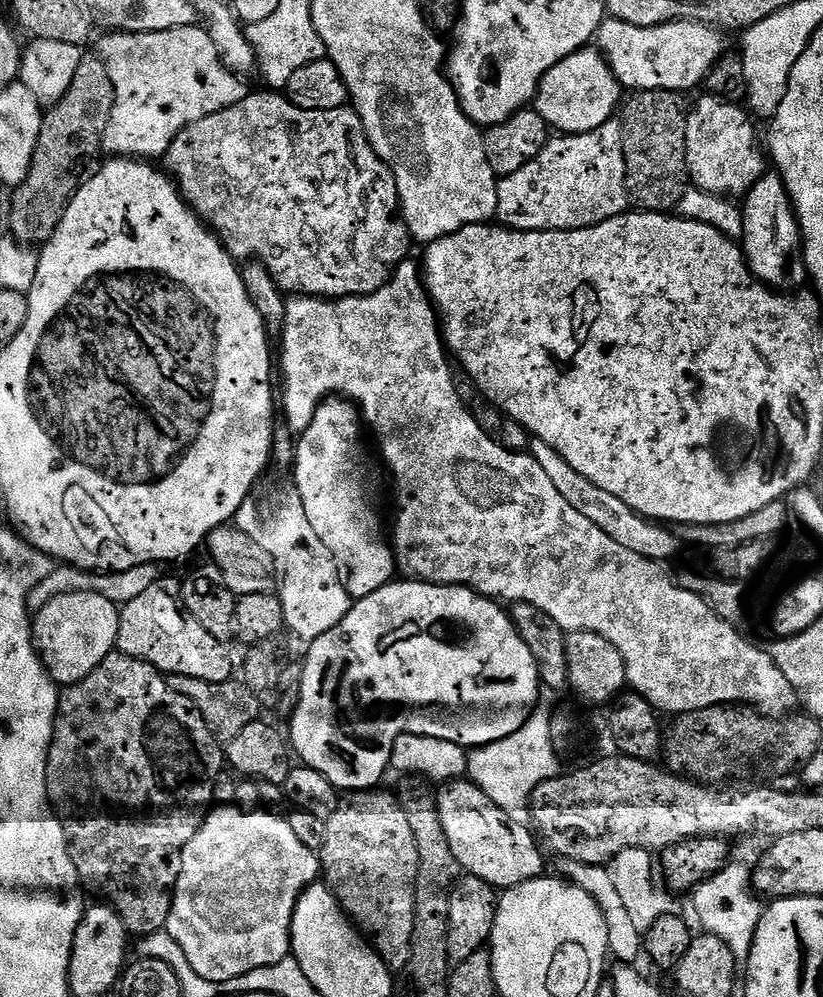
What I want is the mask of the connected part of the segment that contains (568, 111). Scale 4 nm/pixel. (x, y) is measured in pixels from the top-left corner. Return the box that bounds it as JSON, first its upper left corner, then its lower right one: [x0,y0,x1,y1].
[534,46,624,135]

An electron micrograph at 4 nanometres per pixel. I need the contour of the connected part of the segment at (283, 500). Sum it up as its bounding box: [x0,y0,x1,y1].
[234,490,354,641]

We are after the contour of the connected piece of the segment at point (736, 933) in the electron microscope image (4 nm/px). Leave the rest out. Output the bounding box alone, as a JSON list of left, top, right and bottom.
[691,862,762,961]

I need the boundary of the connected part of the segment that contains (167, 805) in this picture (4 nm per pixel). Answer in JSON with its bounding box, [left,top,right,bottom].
[46,650,226,937]

